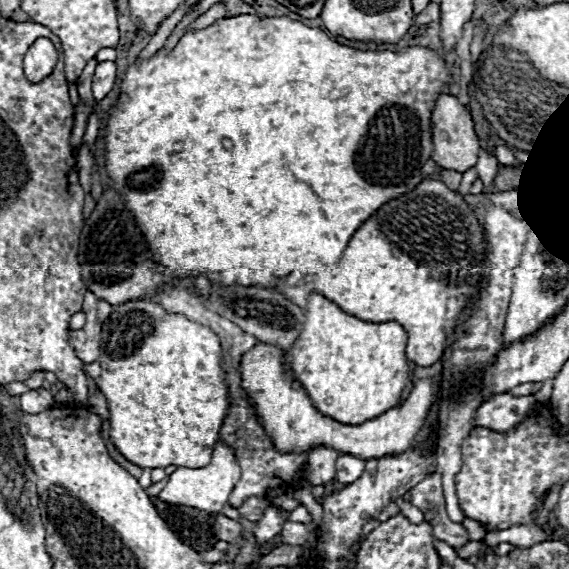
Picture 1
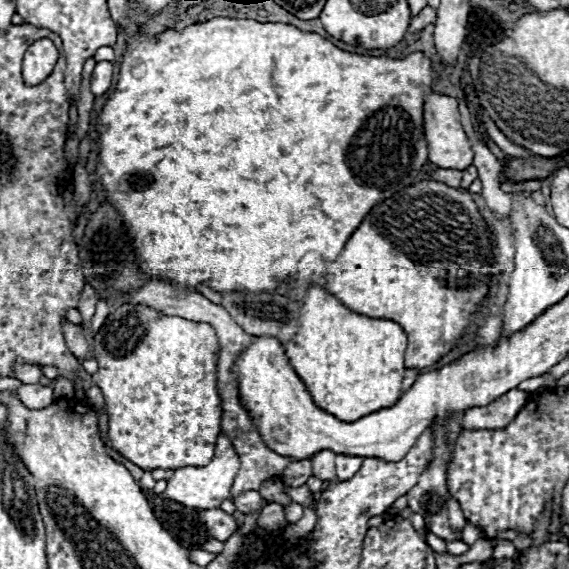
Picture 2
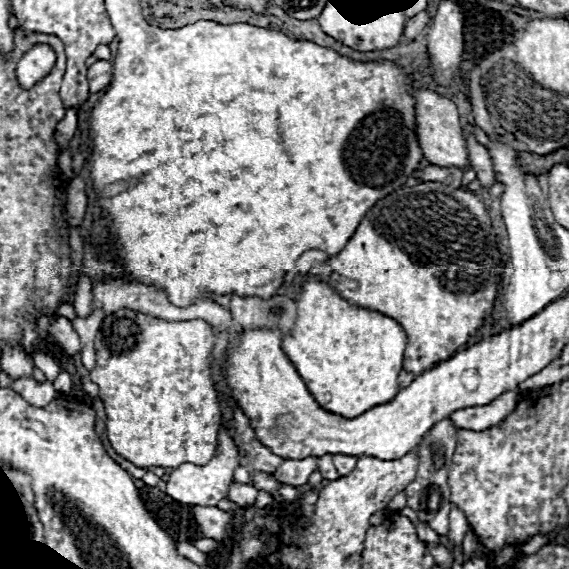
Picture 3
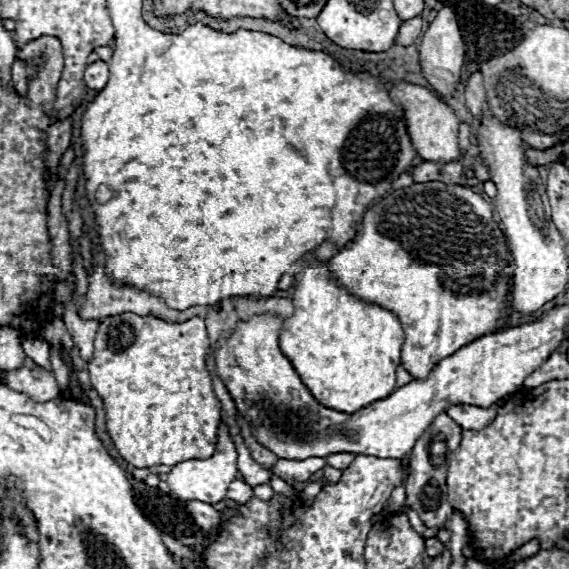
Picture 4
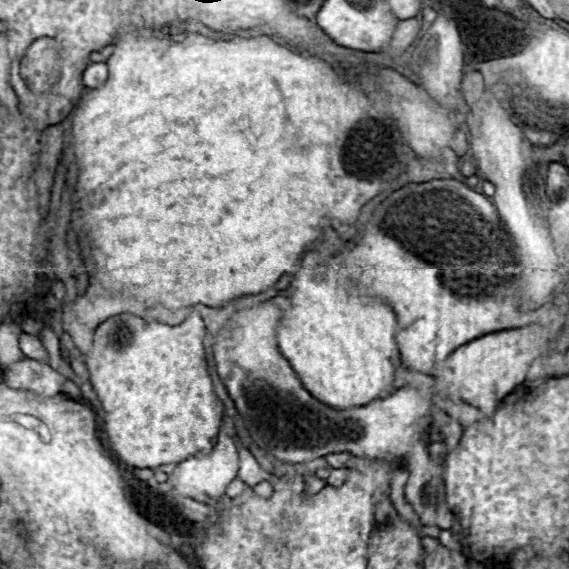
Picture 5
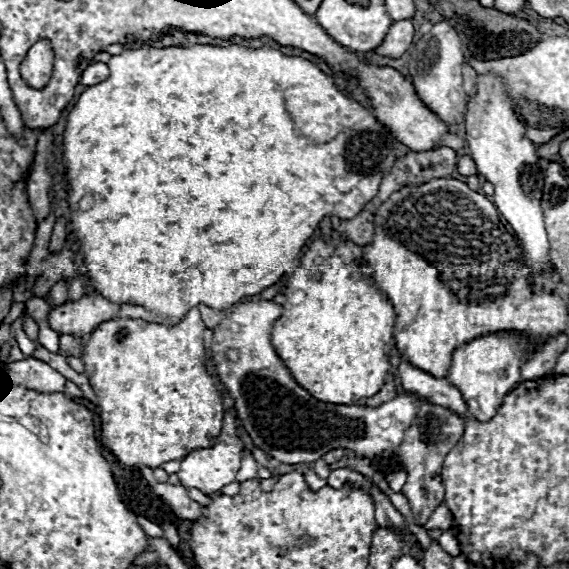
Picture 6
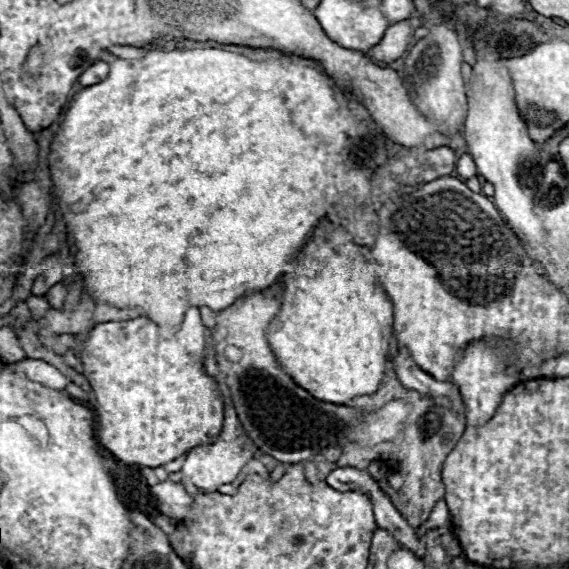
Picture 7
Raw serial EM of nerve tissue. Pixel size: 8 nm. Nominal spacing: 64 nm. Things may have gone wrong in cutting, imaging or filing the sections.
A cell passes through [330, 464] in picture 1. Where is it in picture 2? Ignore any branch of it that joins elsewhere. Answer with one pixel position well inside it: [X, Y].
[323, 464]

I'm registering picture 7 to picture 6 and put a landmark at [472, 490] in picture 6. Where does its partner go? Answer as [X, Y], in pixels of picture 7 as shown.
[472, 490]

